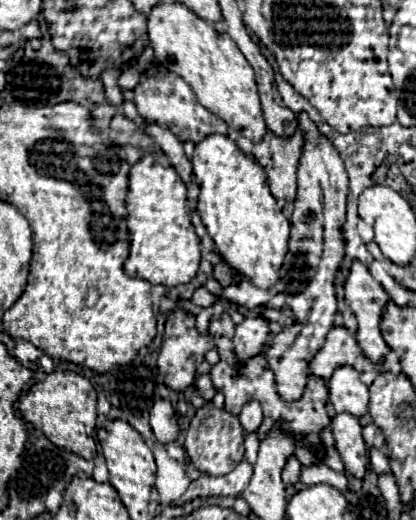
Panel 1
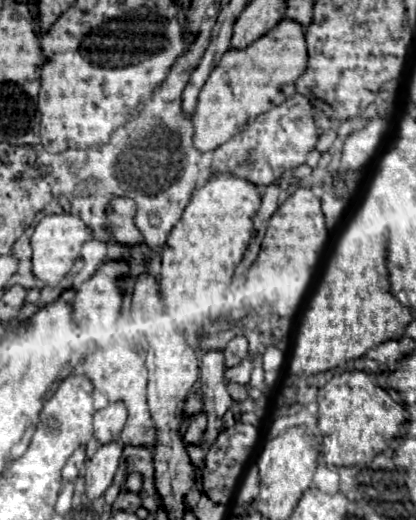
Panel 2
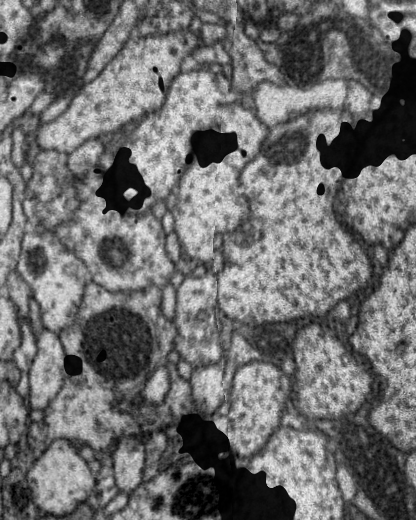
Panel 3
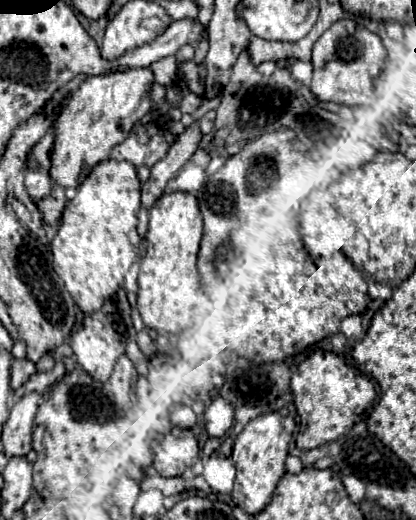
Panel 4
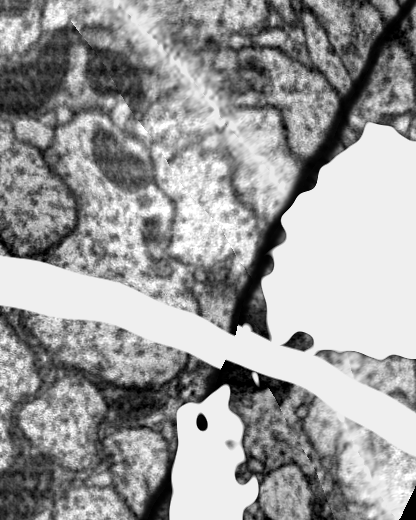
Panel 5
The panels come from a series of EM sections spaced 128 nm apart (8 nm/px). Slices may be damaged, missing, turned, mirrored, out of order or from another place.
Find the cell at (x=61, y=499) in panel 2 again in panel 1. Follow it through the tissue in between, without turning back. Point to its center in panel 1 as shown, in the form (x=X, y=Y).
(x=377, y=462)

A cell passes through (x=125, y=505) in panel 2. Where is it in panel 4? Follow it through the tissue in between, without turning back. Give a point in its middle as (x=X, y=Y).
(x=79, y=421)

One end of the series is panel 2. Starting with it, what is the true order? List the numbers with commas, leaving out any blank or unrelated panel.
2, 1, 4, 5, 3

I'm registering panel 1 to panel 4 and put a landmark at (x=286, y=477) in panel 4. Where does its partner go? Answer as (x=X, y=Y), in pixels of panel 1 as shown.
(x=109, y=487)

